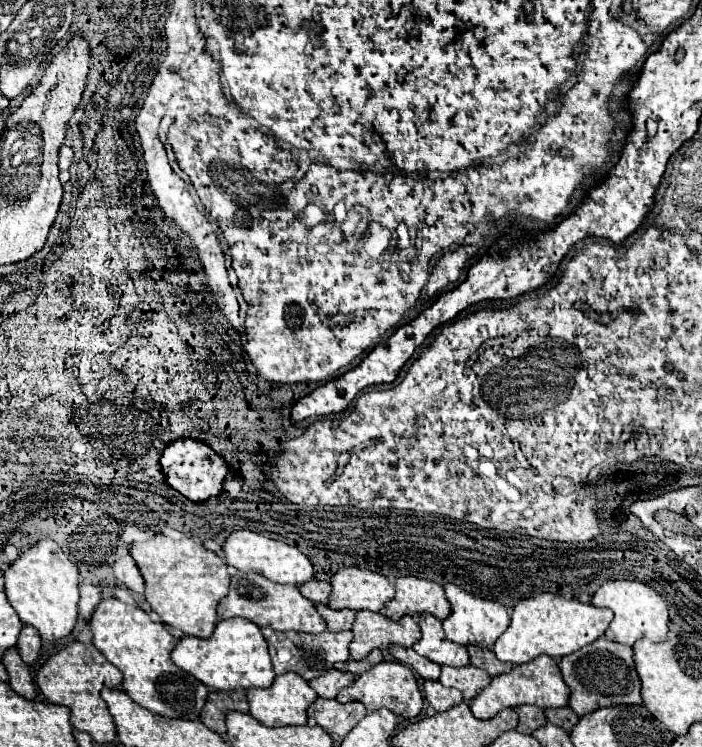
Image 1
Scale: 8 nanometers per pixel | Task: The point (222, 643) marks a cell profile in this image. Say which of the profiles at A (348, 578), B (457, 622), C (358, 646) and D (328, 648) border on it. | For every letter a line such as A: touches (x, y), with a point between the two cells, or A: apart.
A: apart
B: apart
C: apart
D: touches (268, 651)

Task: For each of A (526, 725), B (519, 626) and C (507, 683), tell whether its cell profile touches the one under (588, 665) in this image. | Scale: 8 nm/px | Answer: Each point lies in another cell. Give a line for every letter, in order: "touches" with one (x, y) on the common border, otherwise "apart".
A: apart
B: touches (581, 647)
C: touches (564, 681)

